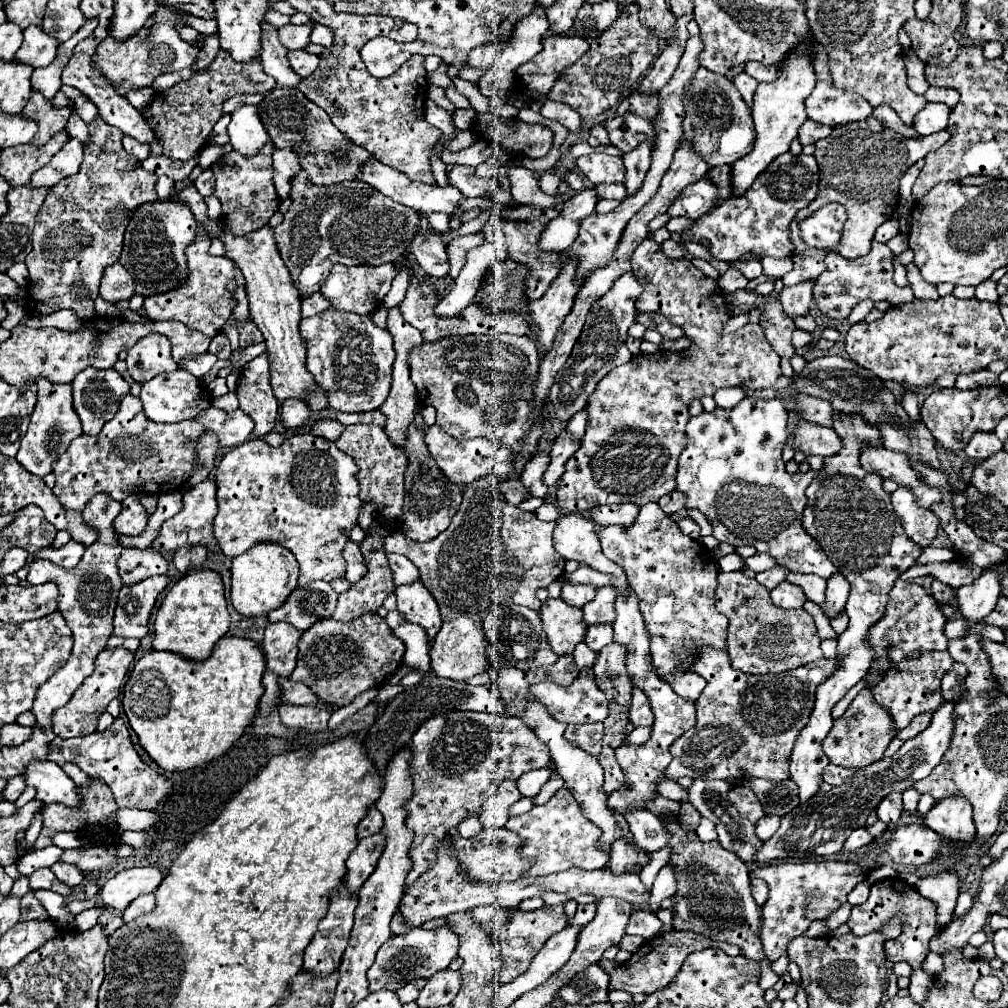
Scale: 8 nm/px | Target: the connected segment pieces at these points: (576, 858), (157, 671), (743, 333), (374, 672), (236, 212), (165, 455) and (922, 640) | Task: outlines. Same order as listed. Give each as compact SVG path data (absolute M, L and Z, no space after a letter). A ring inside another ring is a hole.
M558 790L546 804L534 806L526 814L510 816L506 828L516 832L520 840L524 840L518 848L518 854L532 860L532 866L524 870L522 878L548 876L564 872L572 866L582 870L600 870L608 864L608 850L600 848L598 844L600 828L584 818L584 814L580 814L580 806L576 806L576 800L572 798L572 794L568 794L568 790Z
M222 636L216 642L212 654L202 662L184 658L176 652L148 650L142 658L136 660L130 672L130 678L124 686L122 706L132 730L138 734L140 744L152 756L152 760L164 770L182 772L224 754L236 742L236 738L242 736L244 728L252 724L258 700L264 694L264 670L266 662L260 644L242 636Z
M646 238L632 254L632 270L644 286L636 310L664 314L684 330L692 346L682 352L638 354L598 382L588 406L584 406L588 412L586 434L558 482L558 504L568 512L584 512L596 504L632 502L644 506L658 502L660 496L676 488L676 464L686 446L684 426L692 400L740 384L750 390L784 390L793 380L782 374L780 356L766 340L764 328L750 324L722 336L730 320L724 292L718 280L704 276L688 258L668 258L658 242Z
M364 614L356 622L336 622L332 618L316 622L298 642L298 666L290 680L306 684L314 694L334 706L350 704L358 694L378 688L402 666L404 642L392 634L384 618Z
M272 142L264 144L264 148L252 158L244 158L236 154L236 150L232 150L224 154L220 160L216 160L210 168L216 178L214 196L222 202L222 218L230 224L232 232L238 236L268 224L270 216L280 206L280 198L272 184L272 152L274 152Z
M128 394L122 398L116 416L102 428L98 436L78 436L76 440L72 440L70 448L54 462L54 496L66 510L82 512L90 498L96 494L108 494L114 500L122 502L128 494L160 496L172 490L182 490L184 486L180 484L186 484L192 472L196 468L202 468L202 464L198 462L196 446L204 432L214 432L218 436L220 450L228 450L246 442L252 434L252 428L254 422L248 414L244 414L244 410L236 408L232 412L224 412L214 406L204 410L204 414L190 418L188 422L156 424L146 418L140 398ZM120 438L140 438L140 442L144 442L144 458L140 458L140 462L132 462L128 454L120 454Z
M896 580L892 592L888 594L888 606L884 612L884 618L880 618L872 628L868 630L866 638L870 642L870 648L874 650L874 660L864 676L868 686L872 688L872 678L880 680L880 674L886 674L896 662L902 662L904 658L912 654L924 654L930 650L948 650L948 638L944 636L944 624L946 618L938 610L934 598L918 584Z

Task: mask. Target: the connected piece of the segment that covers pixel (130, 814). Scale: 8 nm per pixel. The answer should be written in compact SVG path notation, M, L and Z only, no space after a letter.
M118 810L114 822L118 830L150 830L158 822L158 814L146 810Z

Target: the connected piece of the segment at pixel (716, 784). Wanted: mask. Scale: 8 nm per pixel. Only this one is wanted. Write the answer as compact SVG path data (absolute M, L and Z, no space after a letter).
M694 780L692 786L688 788L688 794L690 794L690 802L694 804L694 808L698 808L698 812L704 816L704 818L710 818L714 824L716 824L716 830L718 830L718 842L734 852L740 860L744 862L754 862L754 856L756 852L760 850L760 846L764 842L760 842L760 838L756 838L756 832L754 832L754 824L748 822L746 818L742 818L736 810L736 806L730 804L728 800L728 794L726 794L726 786L730 786L726 780Z

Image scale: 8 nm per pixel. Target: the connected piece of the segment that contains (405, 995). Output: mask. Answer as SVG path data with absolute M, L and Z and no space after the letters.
M418 978L418 980L408 982L404 988L400 988L400 990L396 992L396 994L398 994L398 998L400 998L400 1002L402 1002L402 1004L414 1002L414 1000L418 998L418 992L426 986L426 982L428 982L428 978Z

